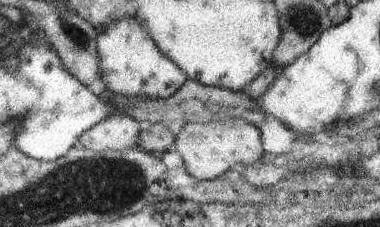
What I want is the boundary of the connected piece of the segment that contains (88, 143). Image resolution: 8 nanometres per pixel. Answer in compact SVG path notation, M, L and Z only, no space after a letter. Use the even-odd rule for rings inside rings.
M110 114L83 135L80 147L97 152L104 150L118 152L132 147L139 134L139 123L128 115Z

